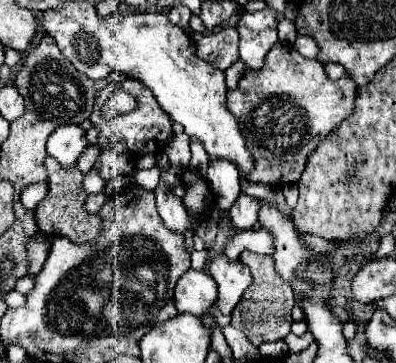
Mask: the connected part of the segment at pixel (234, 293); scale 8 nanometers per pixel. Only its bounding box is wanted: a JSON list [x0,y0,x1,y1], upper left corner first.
[209,254,251,314]

